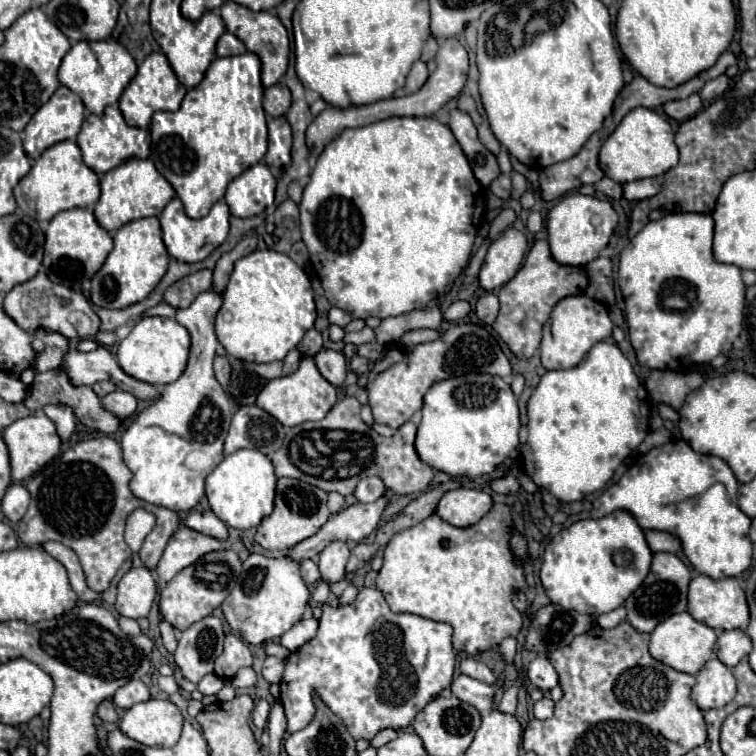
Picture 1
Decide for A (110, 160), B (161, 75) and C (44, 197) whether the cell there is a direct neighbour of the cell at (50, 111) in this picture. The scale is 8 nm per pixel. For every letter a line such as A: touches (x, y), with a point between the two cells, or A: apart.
A: touches (80, 127)
B: apart
C: touches (55, 144)

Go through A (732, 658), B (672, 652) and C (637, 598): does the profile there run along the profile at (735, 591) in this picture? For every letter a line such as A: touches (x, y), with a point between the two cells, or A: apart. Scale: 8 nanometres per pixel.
A: touches (731, 628)
B: touches (701, 622)
C: touches (687, 594)

